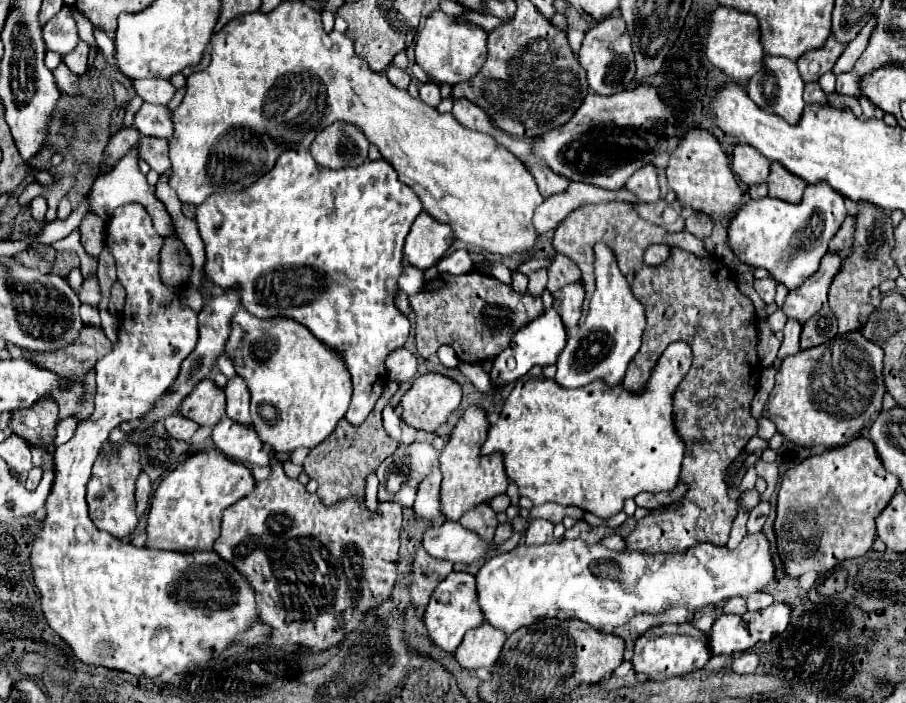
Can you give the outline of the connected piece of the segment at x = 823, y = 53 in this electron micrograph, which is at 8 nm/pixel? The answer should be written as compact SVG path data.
M834 36L828 38L828 42L818 50L808 50L796 64L800 70L800 76L804 82L818 80L822 74L830 72L840 54L846 50L846 44L838 42Z

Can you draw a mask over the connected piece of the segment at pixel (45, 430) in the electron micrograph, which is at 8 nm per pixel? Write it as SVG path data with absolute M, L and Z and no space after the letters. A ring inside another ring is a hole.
M44 398L28 410L14 410L10 430L28 440L32 446L48 448L56 438L58 406L52 398Z

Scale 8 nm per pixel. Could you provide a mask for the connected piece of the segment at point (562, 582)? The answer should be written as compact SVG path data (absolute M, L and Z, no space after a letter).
M764 532L746 534L744 540L730 550L728 546L714 546L712 542L700 542L694 548L674 554L646 554L642 550L608 550L602 544L586 544L584 540L558 540L542 546L518 544L506 554L492 556L476 574L476 588L480 608L484 610L486 622L504 630L506 634L516 632L522 626L538 622L542 618L578 618L592 628L606 624L620 626L630 622L638 614L664 614L672 608L686 608L698 612L706 606L714 606L734 596L748 596L764 590L776 578L776 566L770 550L768 536Z

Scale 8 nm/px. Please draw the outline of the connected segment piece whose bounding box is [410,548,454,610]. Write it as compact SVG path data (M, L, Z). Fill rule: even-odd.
M426 550L416 552L414 560L414 576L410 582L410 596L412 602L424 610L428 606L428 600L434 592L434 588L452 572L454 564L448 560L438 560L426 554Z

